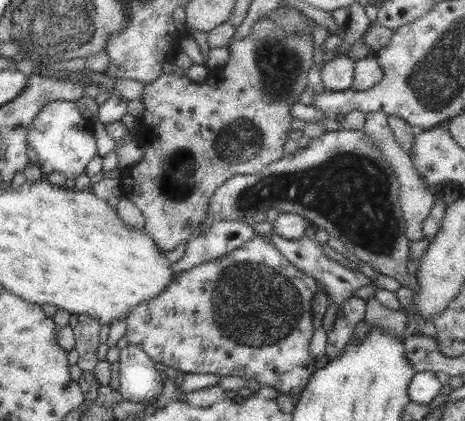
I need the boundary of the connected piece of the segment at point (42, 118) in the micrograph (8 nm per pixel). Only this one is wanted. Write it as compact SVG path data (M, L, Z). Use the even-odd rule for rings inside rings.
M52 101L44 105L31 122L27 133L28 145L37 153L38 166L48 174L47 180L56 186L64 187L68 178L79 177L89 162L98 155L94 124L79 112L72 101Z

